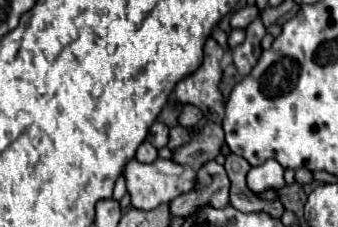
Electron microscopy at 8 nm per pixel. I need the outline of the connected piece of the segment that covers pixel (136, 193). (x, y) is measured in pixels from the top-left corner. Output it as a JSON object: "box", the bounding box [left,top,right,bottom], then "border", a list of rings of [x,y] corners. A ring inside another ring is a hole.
{"box":[124,159,196,209],"border":[[[132,159],[124,167],[126,187],[136,209],[154,209],[196,187],[196,179],[184,177],[184,167],[176,161],[156,159],[154,163],[138,163]]]}

